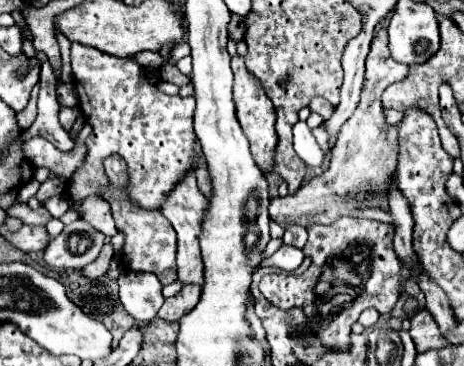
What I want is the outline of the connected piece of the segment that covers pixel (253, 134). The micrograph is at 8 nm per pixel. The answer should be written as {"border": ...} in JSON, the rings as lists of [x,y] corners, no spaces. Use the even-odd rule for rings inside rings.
{"border":[[[238,54],[231,58],[231,68],[234,74],[233,99],[237,106],[237,120],[251,142],[253,160],[257,162],[257,166],[261,168],[263,174],[269,174],[275,168],[273,156],[275,156],[275,146],[279,142],[279,138],[275,134],[275,108],[273,108],[271,100],[263,94],[259,80],[245,68],[245,62]]]}

